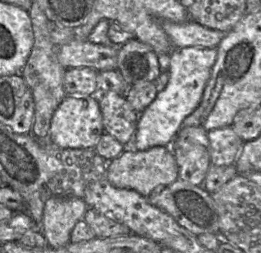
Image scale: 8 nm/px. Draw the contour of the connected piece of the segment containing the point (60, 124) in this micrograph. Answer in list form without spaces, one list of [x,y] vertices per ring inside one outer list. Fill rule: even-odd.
[[[66,95],[51,119],[50,141],[60,148],[94,148],[104,134],[98,97]]]

